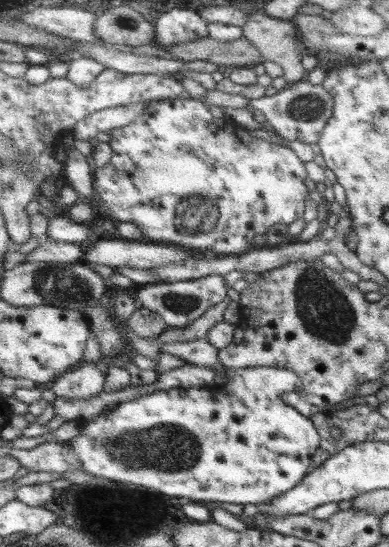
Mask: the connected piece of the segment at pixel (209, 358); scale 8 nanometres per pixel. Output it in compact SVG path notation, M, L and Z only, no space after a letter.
M199 338L195 342L175 342L175 344L164 344L163 352L169 352L183 359L186 364L195 364L203 367L213 367L215 374L227 378L224 367L218 360L219 349L212 346L208 339Z

